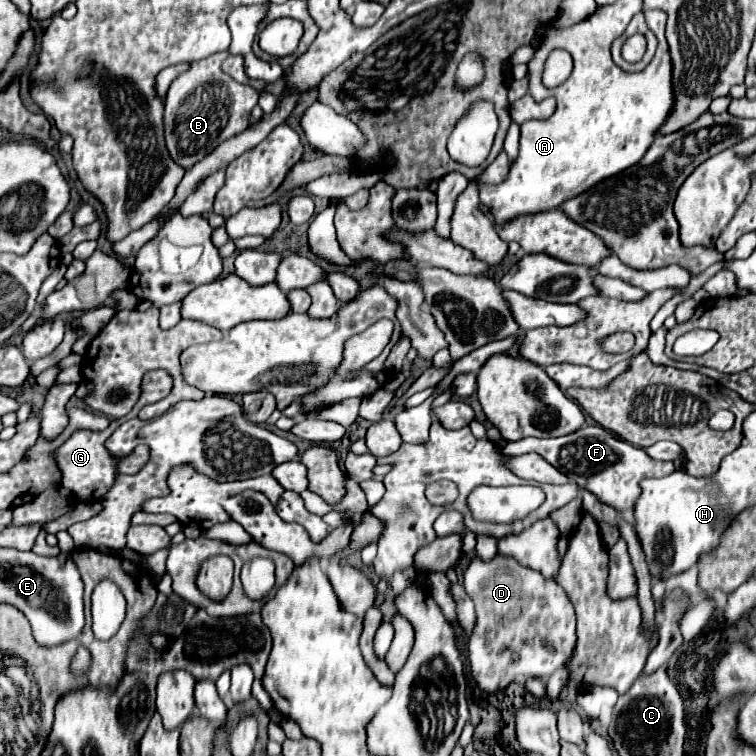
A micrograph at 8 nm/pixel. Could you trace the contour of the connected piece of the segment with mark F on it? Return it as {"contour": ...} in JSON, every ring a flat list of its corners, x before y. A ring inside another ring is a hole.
{"contour":[[587,425,563,437,547,437,547,439,525,437,519,441,509,441,503,447,503,453,507,455,523,455,531,451,539,453,557,471,573,479,579,485,579,489,593,493,599,501,611,505,617,511,631,509,635,505,641,493,639,489,641,479,667,477,675,471,673,462,653,461,651,457,647,457,643,449,633,447,631,443,619,439,615,433,609,433,601,425]]}

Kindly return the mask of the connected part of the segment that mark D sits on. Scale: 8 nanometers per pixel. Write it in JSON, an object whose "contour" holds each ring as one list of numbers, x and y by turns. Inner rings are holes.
{"contour":[[497,555,489,563,483,563,479,557,475,557,465,571,465,591,475,603,475,625,467,643,469,669,481,691,493,695,511,683,521,683,529,677,549,679,553,671,567,667,567,661,575,653,577,645,575,611,565,589,555,579,545,579,541,573,521,567,509,557]]}

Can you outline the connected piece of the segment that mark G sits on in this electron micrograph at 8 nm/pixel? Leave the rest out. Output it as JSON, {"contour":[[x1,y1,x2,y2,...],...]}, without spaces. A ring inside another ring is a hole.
{"contour":[[115,419,109,423,107,429,103,431,87,431,87,429,79,429,75,431,59,449,53,451,55,463,63,473,63,481,61,485,65,489,69,489,75,497,79,497,79,501,99,501,101,495,105,495,109,491,109,487,115,481,115,473,135,473,141,463,149,460,149,447,146,445,137,446,134,451,123,461,115,461,109,451,105,449,105,441,111,437,111,433,123,423,123,419]]}

